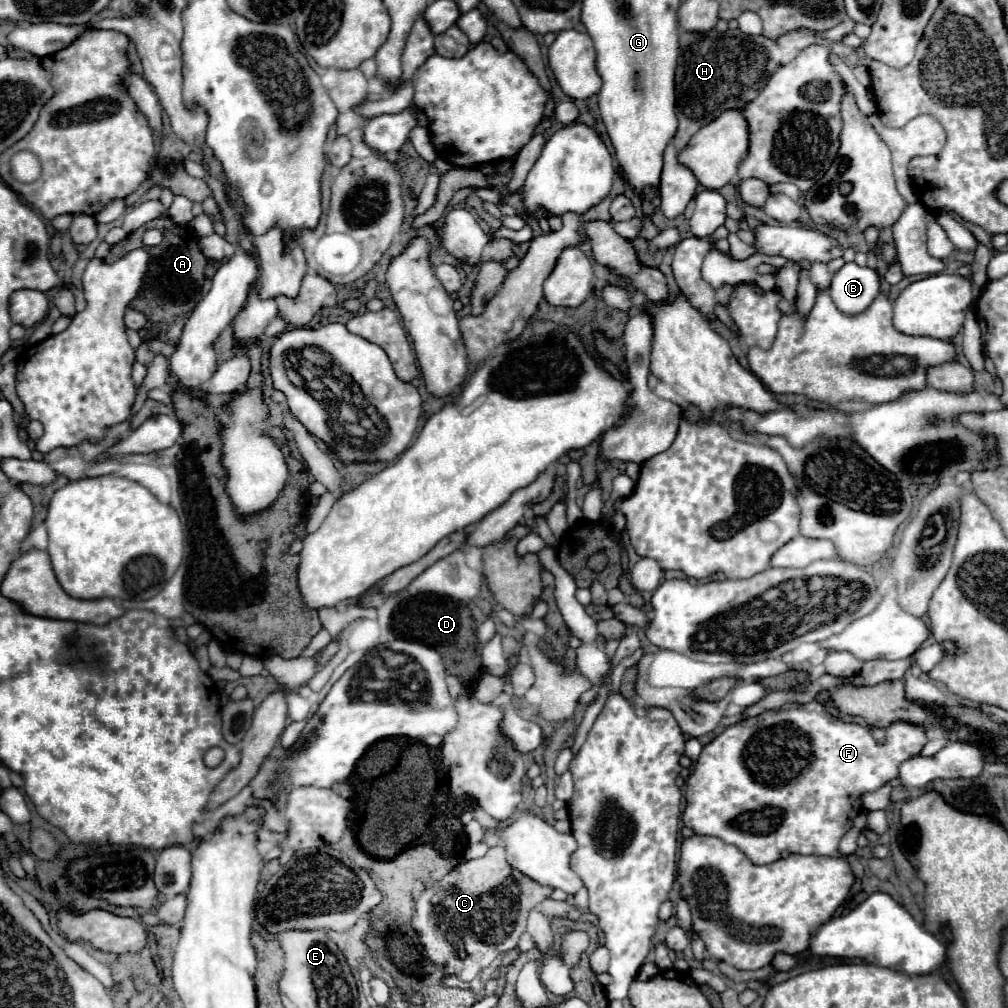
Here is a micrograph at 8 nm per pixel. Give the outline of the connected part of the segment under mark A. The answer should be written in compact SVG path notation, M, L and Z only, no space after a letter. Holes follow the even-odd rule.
M166 216L164 218L156 218L156 220L148 222L148 224L144 224L136 232L128 234L128 238L124 238L116 246L112 246L106 262L116 262L122 256L126 256L130 250L136 250L136 248L144 248L150 254L150 276L152 276L150 280L154 280L154 284L160 284L160 290L158 288L152 288L150 296L136 298L136 300L130 302L130 306L134 310L142 312L146 316L146 320L150 324L154 324L154 326L146 326L144 330L148 330L156 338L162 332L162 328L158 328L160 324L172 324L176 318L182 318L182 316L190 314L196 308L196 304L200 302L200 298L202 298L202 282L204 282L206 258L204 258L204 254L198 248L198 238L188 228L176 226ZM150 228L158 228L164 234L164 240L162 240L160 246L148 248L148 246L142 244L142 236Z

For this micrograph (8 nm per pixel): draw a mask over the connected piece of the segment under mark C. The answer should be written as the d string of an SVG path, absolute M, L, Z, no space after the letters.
M494 846L486 856L462 864L436 886L426 888L422 896L416 898L412 928L424 946L426 958L440 964L446 974L456 974L468 982L496 956L516 948L526 930L530 908L536 908L550 894L552 888L544 888L510 868L504 848Z

